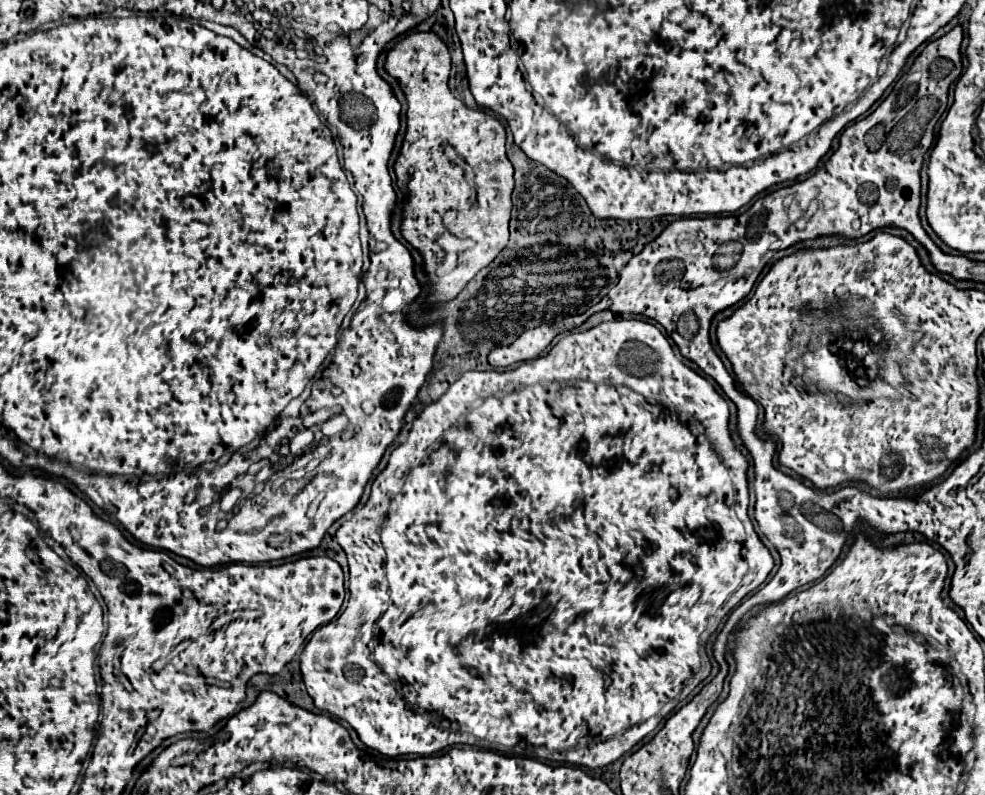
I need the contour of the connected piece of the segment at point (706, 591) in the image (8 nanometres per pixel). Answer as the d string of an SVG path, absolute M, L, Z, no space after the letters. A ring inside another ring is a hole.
M614 319L610 323L600 323L598 327L592 327L584 333L570 333L564 339L560 339L550 349L550 353L546 353L542 357L536 357L532 361L526 361L520 367L510 369L510 371L468 371L468 373L464 373L454 385L450 385L450 389L438 401L428 405L414 419L406 441L400 443L392 451L386 469L376 477L368 503L354 509L352 517L336 533L336 539L338 539L340 547L348 555L350 599L348 599L348 605L344 609L344 613L336 621L332 621L330 625L320 627L312 635L312 639L306 643L306 647L300 655L302 677L304 677L304 683L306 683L306 689L308 689L310 697L314 699L314 705L318 709L328 711L330 715L346 721L358 733L360 741L366 747L376 749L386 757L432 755L432 753L438 753L438 751L442 751L446 747L452 747L456 743L458 745L468 743L468 745L490 747L490 749L496 749L504 755L514 755L514 757L518 755L518 757L530 757L530 759L540 759L540 761L556 761L556 763L568 763L568 765L578 765L578 767L588 767L588 769L604 767L604 765L614 763L618 757L628 753L636 743L640 743L650 731L654 731L656 725L666 715L670 715L672 709L680 701L684 701L709 676L712 665L708 655L706 655L705 646L710 635L716 631L718 623L750 591L758 589L766 581L768 573L774 567L772 555L768 553L768 549L758 539L758 535L752 527L752 521L748 519L748 513L746 513L746 509L748 509L748 479L746 479L748 461L736 449L736 445L732 441L728 419L730 419L728 403L714 389L714 385L706 377L696 373L692 367L688 367L680 357L676 357L676 353L672 351L672 345L668 343L668 339L660 333L660 329L656 325L640 321L640 319ZM392 481L396 481L396 485L398 485L398 481L402 481L402 489L394 499L392 499L392 491L396 487L392 485ZM380 525L384 525L384 547L380 543Z

